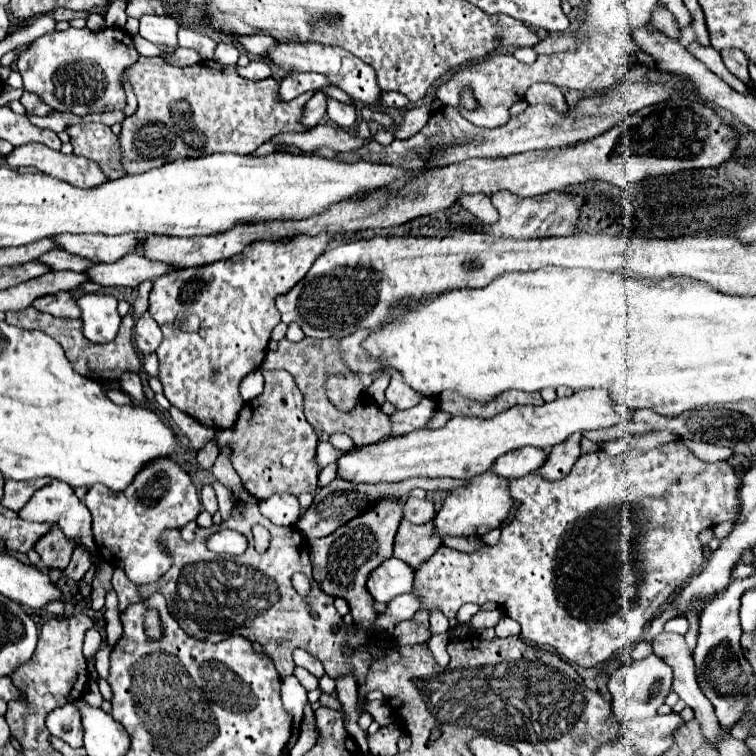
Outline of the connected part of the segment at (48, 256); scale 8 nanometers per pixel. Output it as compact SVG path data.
M52 250L52 252L46 252L44 256L40 256L40 260L44 264L48 264L52 270L72 270L72 272L84 272L84 270L90 270L94 266L94 262L90 260L84 260L80 256L74 256L70 252L64 252L64 250Z

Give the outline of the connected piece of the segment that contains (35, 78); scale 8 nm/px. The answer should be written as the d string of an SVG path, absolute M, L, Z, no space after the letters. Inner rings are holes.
M68 28L64 32L52 32L36 38L28 50L18 56L18 72L24 78L24 90L40 96L52 110L56 112L72 112L76 116L86 116L92 112L110 112L122 110L126 106L126 94L118 82L120 74L138 58L138 52L128 36L128 46L120 42L120 36L128 36L118 28L104 28L100 32L92 32L88 28L76 30Z

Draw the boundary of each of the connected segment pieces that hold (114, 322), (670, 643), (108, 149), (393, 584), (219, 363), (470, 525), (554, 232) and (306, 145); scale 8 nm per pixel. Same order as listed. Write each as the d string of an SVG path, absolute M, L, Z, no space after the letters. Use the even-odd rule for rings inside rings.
M84 294L76 300L80 308L82 334L98 344L114 340L120 328L120 316L116 312L118 300L110 294Z
M662 632L660 636L654 638L654 654L664 658L664 662L668 666L672 666L674 670L674 684L672 684L672 690L680 696L680 700L684 700L694 712L696 712L696 720L700 722L702 726L702 734L704 738L710 742L710 744L718 744L718 732L720 732L720 726L718 726L718 718L714 714L714 708L712 704L708 702L708 698L702 694L702 690L698 688L696 684L696 674L694 674L694 660L692 660L692 652L684 640L684 636L678 636L674 632Z
M76 124L66 130L74 146L76 156L94 160L108 178L124 176L120 164L120 144L118 136L104 124Z
M388 558L368 578L368 592L376 602L388 602L412 590L414 570L398 558Z
M300 236L292 242L254 242L252 246L244 248L242 254L228 260L220 260L208 266L180 268L156 278L150 290L148 312L164 334L156 356L160 362L158 378L164 386L164 396L168 402L208 428L232 428L232 424L238 420L240 408L244 406L238 386L244 376L256 372L262 366L262 360L268 352L270 332L280 322L276 296L292 290L292 286L306 276L314 260L328 248L328 244L340 238L342 236Z
M484 472L466 482L466 486L450 490L444 498L442 510L436 514L436 532L440 536L482 536L492 528L500 528L514 506L510 496L508 480L496 476L494 472Z
M496 192L492 194L492 204L500 214L500 220L494 226L478 226L478 230L482 230L484 234L492 234L492 236L504 236L504 238L544 238L544 236L570 236L576 232L576 222L580 218L580 206L582 200L574 194L568 192L550 192L546 196L538 196L538 200L534 198L522 198L510 192Z
M318 124L318 126L314 126L310 132L302 132L302 134L282 134L282 136L274 136L274 140L278 140L278 142L286 142L286 144L294 144L294 146L298 146L298 148L302 148L302 152L316 152L316 150L320 150L320 148L330 148L330 150L334 150L334 152L350 152L350 150L358 150L360 146L364 146L366 142L370 142L372 138L368 138L368 140L362 140L362 138L356 138L356 136L352 136L352 134L348 134L346 130L340 130L340 128L334 128L334 126L330 126L330 124Z

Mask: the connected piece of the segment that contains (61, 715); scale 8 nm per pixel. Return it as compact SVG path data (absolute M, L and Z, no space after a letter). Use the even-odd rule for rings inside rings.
M74 704L60 706L52 710L46 718L46 726L52 736L62 738L72 748L82 746L82 724L80 724L80 712Z

